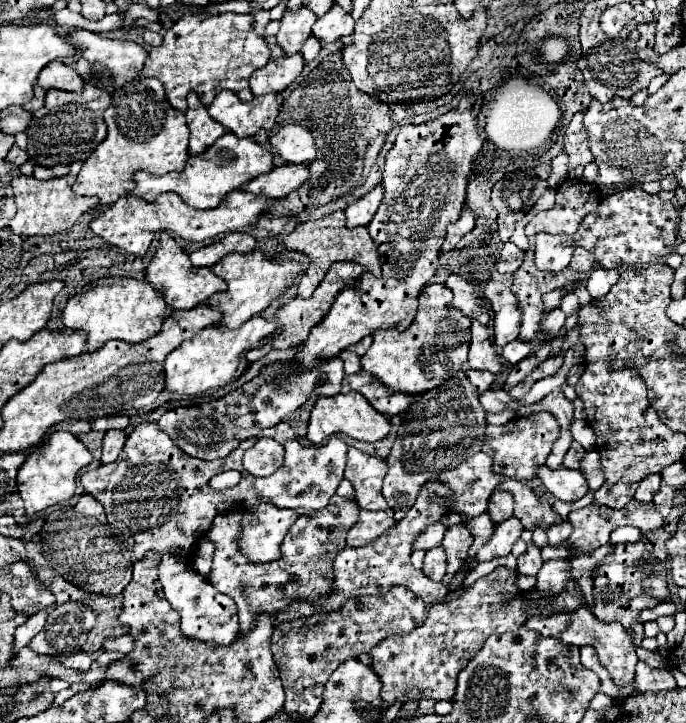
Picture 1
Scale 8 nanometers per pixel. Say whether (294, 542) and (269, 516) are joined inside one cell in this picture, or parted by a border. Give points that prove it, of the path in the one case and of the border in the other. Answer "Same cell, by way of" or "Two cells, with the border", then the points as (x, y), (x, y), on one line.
Two cells, with the border (260, 564), (280, 559), (281, 545), (284, 538), (300, 514)

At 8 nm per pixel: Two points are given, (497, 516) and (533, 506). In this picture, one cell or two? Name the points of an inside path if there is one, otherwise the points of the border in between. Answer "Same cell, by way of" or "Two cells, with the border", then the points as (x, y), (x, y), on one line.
Two cells, with the border (498, 489), (506, 491), (508, 492), (508, 494), (511, 494), (514, 497), (513, 517)

